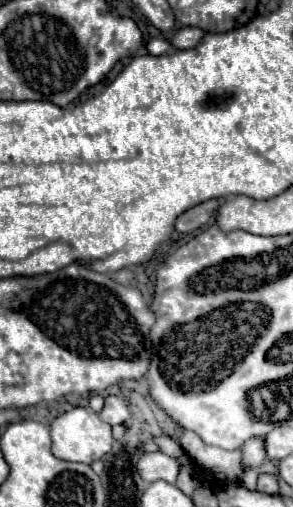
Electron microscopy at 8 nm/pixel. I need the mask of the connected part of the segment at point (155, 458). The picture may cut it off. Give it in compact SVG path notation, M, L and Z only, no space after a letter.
M163 452L145 454L137 464L137 472L147 484L151 484L155 480L165 480L169 484L175 484L179 470L181 470L179 462Z

